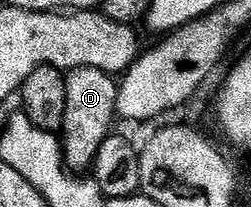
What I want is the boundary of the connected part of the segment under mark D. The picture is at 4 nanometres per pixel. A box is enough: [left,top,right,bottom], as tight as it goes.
[60,69,119,175]

